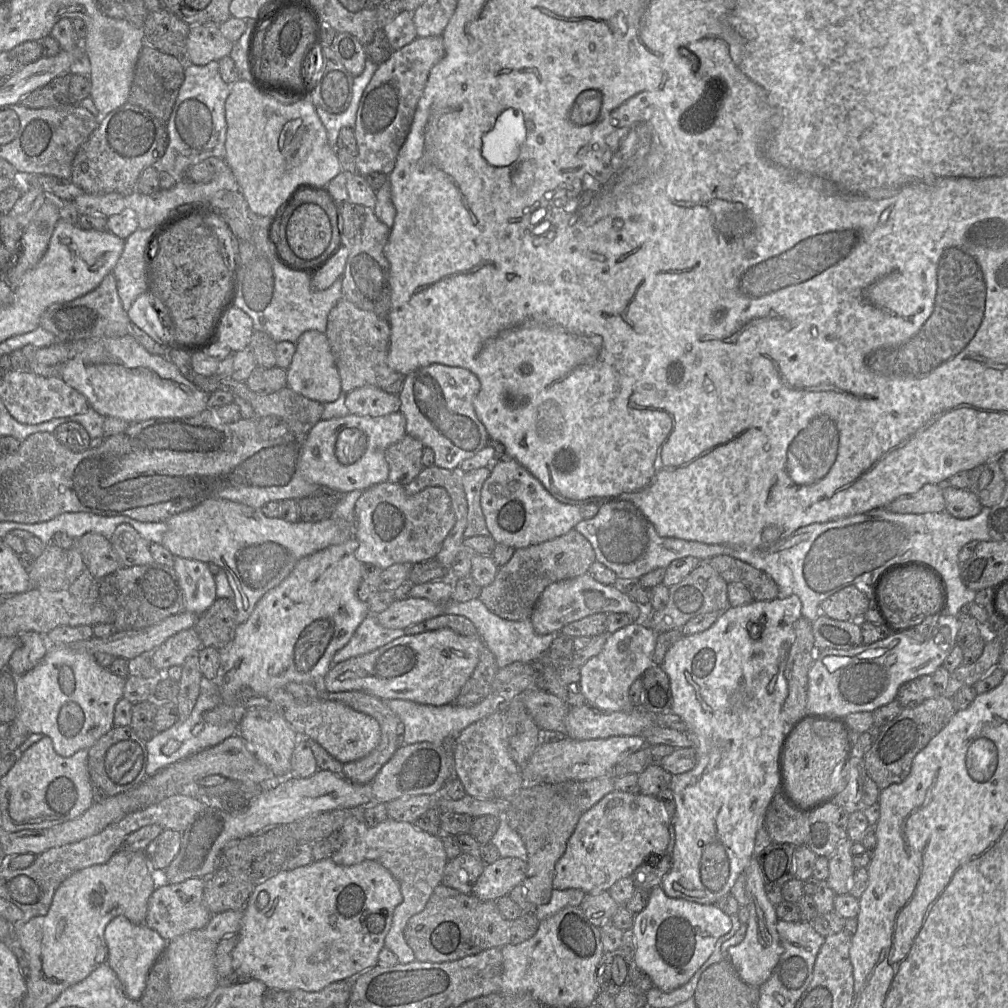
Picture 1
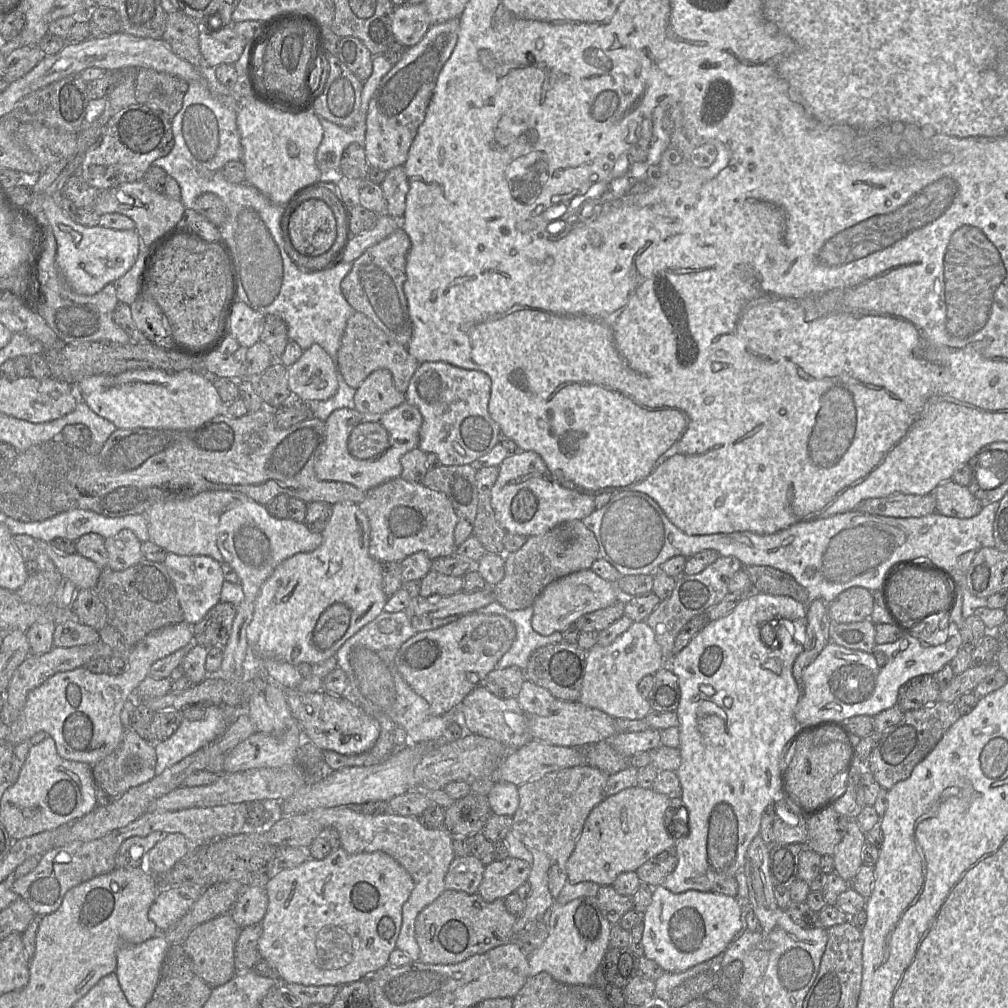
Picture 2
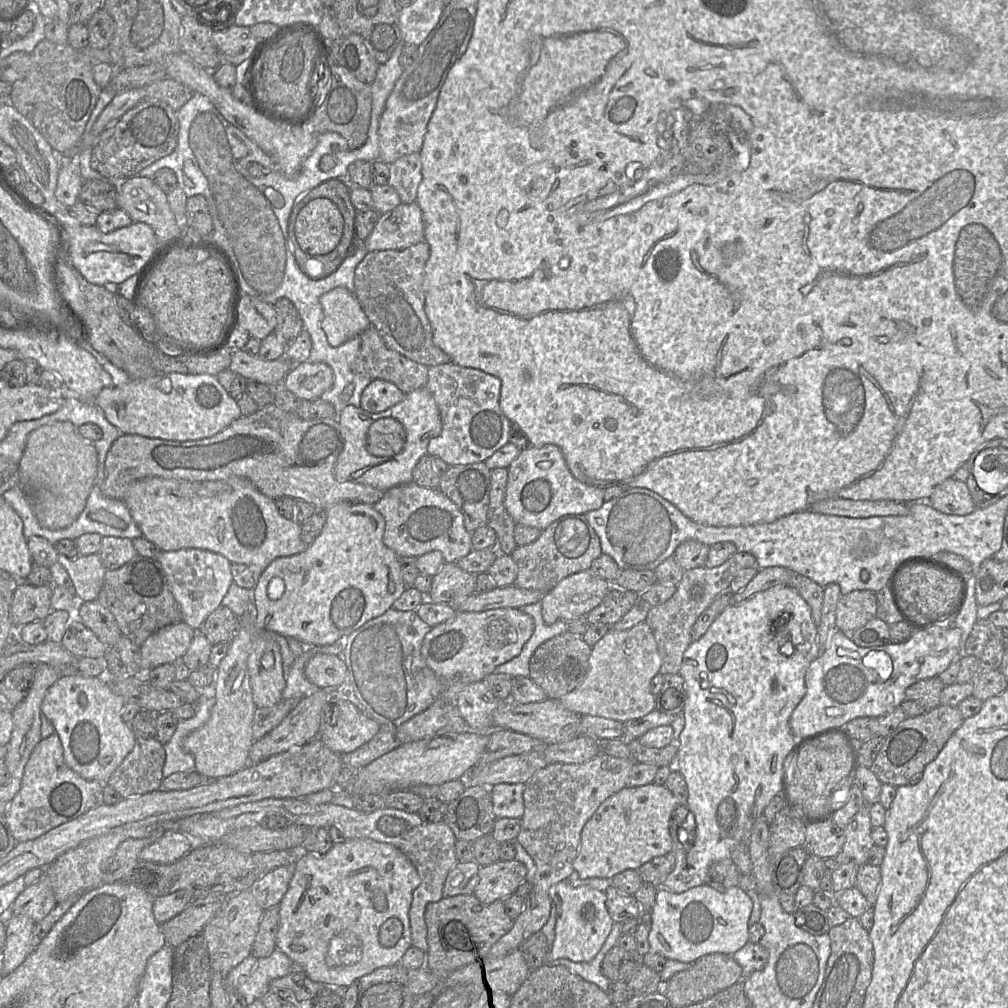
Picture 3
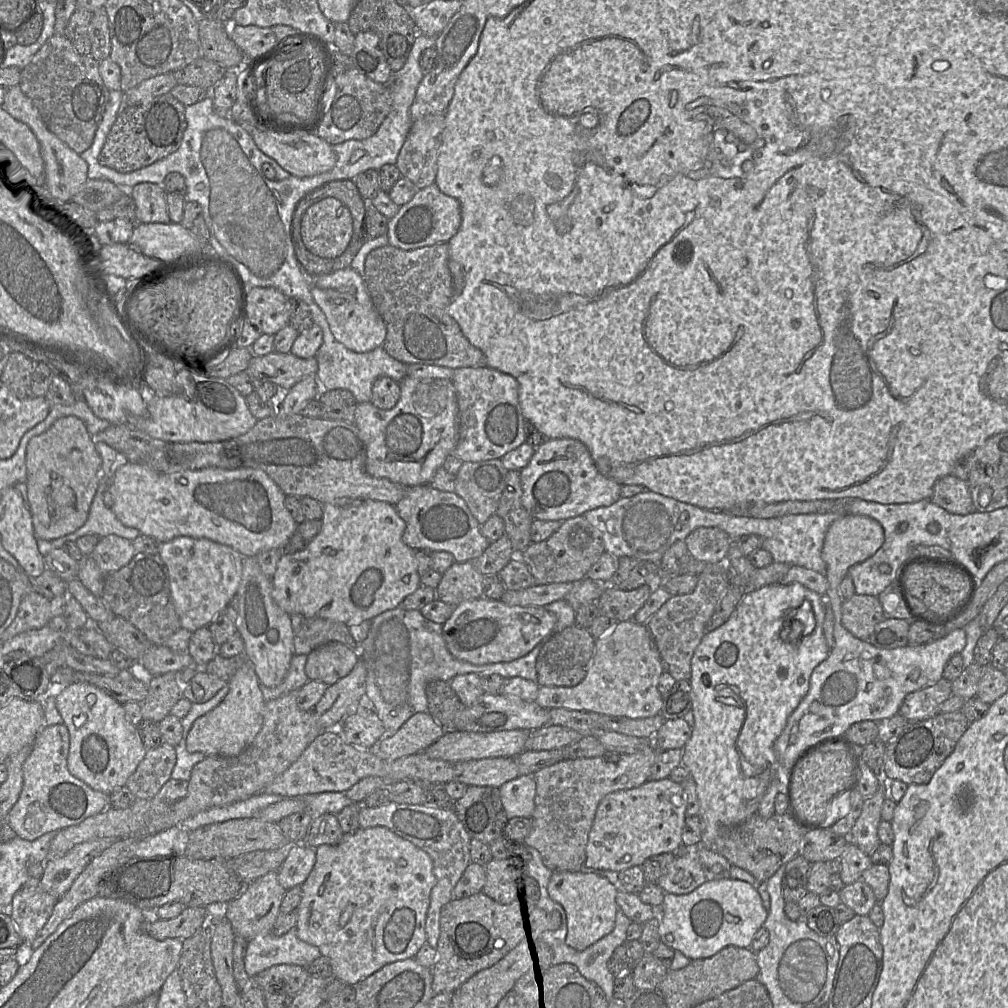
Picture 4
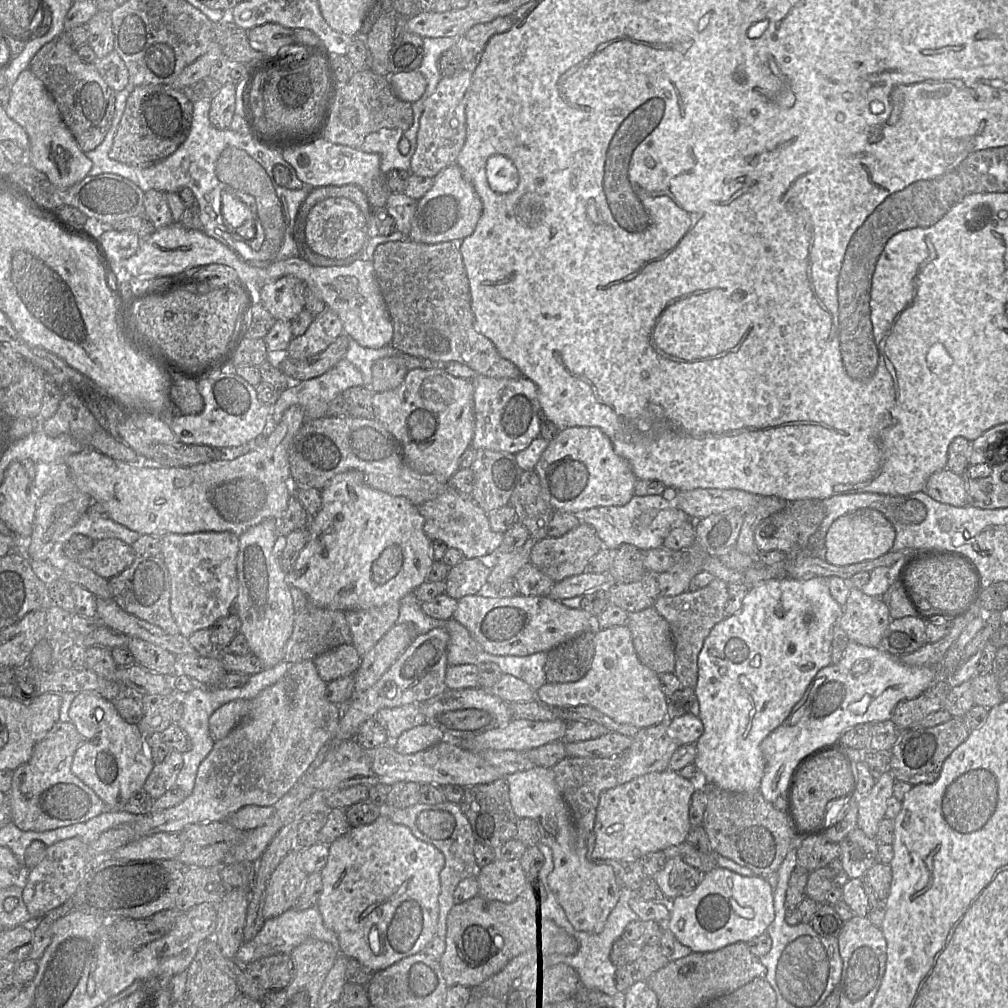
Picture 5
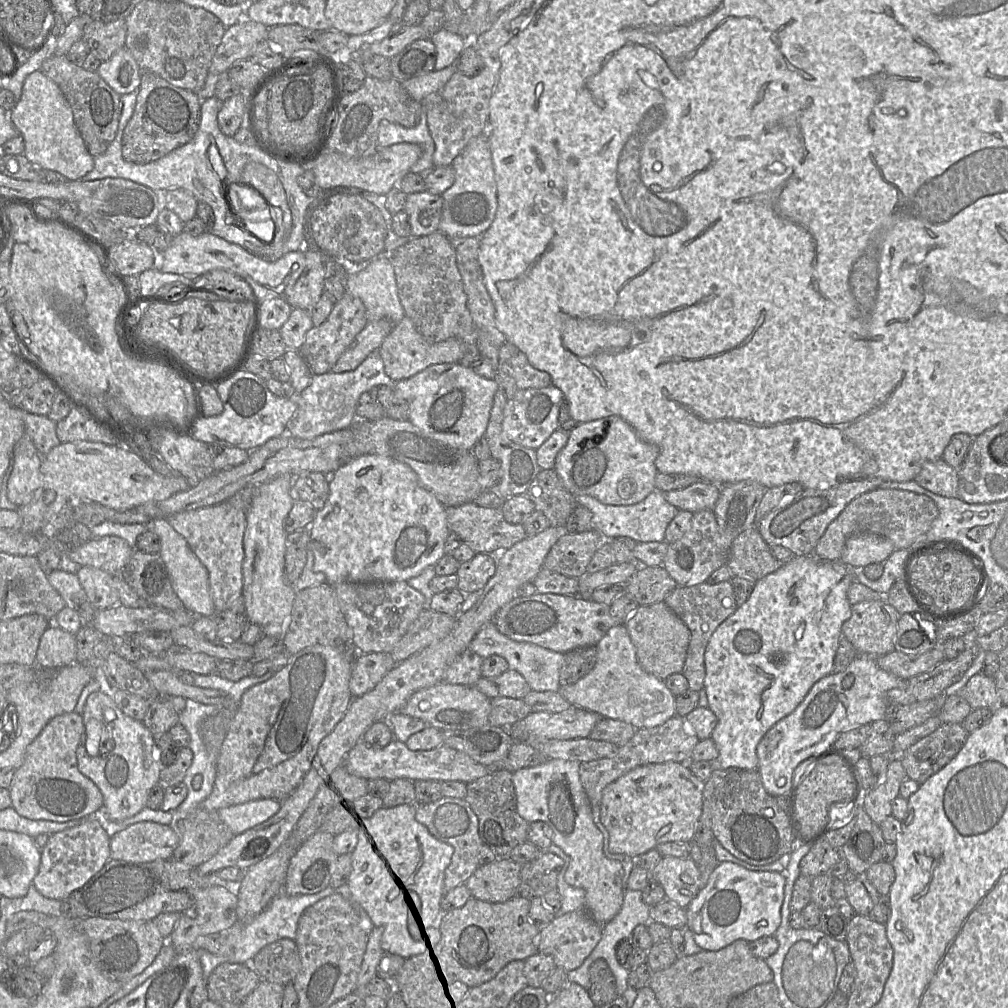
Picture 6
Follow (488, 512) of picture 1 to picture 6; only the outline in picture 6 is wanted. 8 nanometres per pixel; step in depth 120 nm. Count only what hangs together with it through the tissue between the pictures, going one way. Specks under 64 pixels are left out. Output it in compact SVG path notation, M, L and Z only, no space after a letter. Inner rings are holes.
M613 415L582 422L574 427L567 444L557 454L554 470L573 496L588 495L604 504L629 505L642 501L655 490L658 474L655 462L658 455L659 448L656 445L642 440L624 419Z

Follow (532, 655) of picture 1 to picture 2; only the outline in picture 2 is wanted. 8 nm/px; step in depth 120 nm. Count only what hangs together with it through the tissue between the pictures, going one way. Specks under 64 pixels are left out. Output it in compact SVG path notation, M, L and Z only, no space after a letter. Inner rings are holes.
M495 601L475 612L504 616L516 627L516 638L510 649L497 663L496 668L498 669L517 666L524 671L533 651L542 646L562 641L562 634L559 631L543 636L532 628L533 606L522 610L507 610Z

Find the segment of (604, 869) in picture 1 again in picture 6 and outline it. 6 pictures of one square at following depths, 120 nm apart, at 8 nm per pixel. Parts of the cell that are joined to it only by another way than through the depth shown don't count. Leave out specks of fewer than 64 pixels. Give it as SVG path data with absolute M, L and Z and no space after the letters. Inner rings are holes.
M665 762L636 767L610 783L603 790L600 819L609 834L608 850L637 858L666 842L692 842L703 811L705 782L689 769L689 763Z

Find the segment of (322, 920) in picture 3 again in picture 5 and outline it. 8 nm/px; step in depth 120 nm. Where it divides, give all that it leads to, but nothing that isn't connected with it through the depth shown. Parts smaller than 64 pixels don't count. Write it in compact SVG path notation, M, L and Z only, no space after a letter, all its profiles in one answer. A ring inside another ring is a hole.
M386 815L379 816L371 824L351 828L349 832L331 843L329 845L328 861L320 871L323 888L317 902L317 908L321 913L324 925L337 935L340 954L348 958L356 959L359 964L376 973L404 958L422 952L427 944L436 937L439 918L438 897L441 891L440 873L444 865L445 857L441 851L432 844L416 838L408 827L393 823Z

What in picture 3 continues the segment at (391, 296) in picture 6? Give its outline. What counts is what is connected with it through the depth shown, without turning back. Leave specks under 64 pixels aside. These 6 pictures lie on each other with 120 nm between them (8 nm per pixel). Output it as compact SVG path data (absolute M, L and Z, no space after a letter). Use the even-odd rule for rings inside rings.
M345 287L321 295L320 304L324 313L322 328L333 347L359 336L371 326L355 294Z

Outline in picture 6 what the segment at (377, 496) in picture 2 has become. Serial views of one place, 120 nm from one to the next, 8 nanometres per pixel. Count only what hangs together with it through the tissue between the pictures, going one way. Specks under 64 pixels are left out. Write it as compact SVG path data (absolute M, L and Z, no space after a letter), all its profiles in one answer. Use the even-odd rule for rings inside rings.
M469 502L460 506L446 507L446 514L450 532L457 534L475 553L498 555L527 537L523 525L508 523L501 509L485 508L475 502Z

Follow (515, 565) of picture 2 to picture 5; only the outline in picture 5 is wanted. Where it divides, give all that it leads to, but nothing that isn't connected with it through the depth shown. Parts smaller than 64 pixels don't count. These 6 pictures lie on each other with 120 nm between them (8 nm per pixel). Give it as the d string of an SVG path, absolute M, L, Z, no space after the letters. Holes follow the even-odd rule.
M581 522L562 536L547 536L536 542L531 548L530 563L556 583L567 577L576 576L586 571L590 560L602 547L603 542L595 529L591 525Z

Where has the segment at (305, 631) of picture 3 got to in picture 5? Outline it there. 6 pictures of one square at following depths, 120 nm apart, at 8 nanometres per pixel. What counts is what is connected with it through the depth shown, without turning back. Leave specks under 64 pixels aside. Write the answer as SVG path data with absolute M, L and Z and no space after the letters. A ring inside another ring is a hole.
M350 470L340 473L326 484L322 489L322 507L319 512L311 518L309 524L308 541L286 575L290 587L301 590L310 602L317 607L330 610L341 610L344 612L378 608L392 602L400 601L405 596L412 594L419 586L427 581L427 577L434 563L431 549L433 541L427 537L423 530L424 518L419 513L418 507L404 497L393 496L386 492L371 488L366 484L363 473L359 471Z

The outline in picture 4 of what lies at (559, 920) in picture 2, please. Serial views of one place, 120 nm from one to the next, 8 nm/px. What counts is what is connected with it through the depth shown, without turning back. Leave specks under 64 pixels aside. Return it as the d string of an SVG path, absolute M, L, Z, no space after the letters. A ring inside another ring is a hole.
M582 871L554 872L549 883L551 898L566 911L568 933L566 943L577 951L583 951L610 934L615 927L619 887L607 878Z

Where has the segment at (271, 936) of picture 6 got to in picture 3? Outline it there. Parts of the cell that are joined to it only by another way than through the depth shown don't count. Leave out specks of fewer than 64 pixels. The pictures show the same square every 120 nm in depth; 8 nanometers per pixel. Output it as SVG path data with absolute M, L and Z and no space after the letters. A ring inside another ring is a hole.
M276 947L268 957L250 955L245 958L225 976L224 984L227 992L238 993L250 1004L270 990L272 980L291 973L293 965L296 964Z

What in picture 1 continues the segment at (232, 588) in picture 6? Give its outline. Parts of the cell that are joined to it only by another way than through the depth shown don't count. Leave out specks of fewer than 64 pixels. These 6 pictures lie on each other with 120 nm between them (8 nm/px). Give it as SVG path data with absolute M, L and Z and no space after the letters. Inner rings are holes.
M175 557L172 568L182 589L185 610L200 616L217 599L215 577L209 564Z

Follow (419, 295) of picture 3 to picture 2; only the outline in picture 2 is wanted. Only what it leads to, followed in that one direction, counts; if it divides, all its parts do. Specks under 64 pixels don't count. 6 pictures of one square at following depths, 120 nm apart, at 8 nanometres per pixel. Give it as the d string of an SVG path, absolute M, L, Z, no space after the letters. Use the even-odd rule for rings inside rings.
M402 228L395 230L357 258L340 285L345 299L356 311L365 314L385 334L404 347L408 346L413 334L413 323L403 291L410 247L406 232Z

